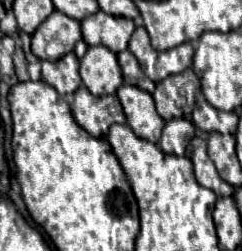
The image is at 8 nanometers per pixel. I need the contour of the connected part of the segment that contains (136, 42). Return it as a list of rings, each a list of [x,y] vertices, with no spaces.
[[[139,26],[129,42],[129,50],[141,64],[141,70],[153,82],[161,82],[171,74],[179,74],[193,62],[193,44],[185,42],[165,52],[157,52],[149,44],[149,34],[143,26]]]

